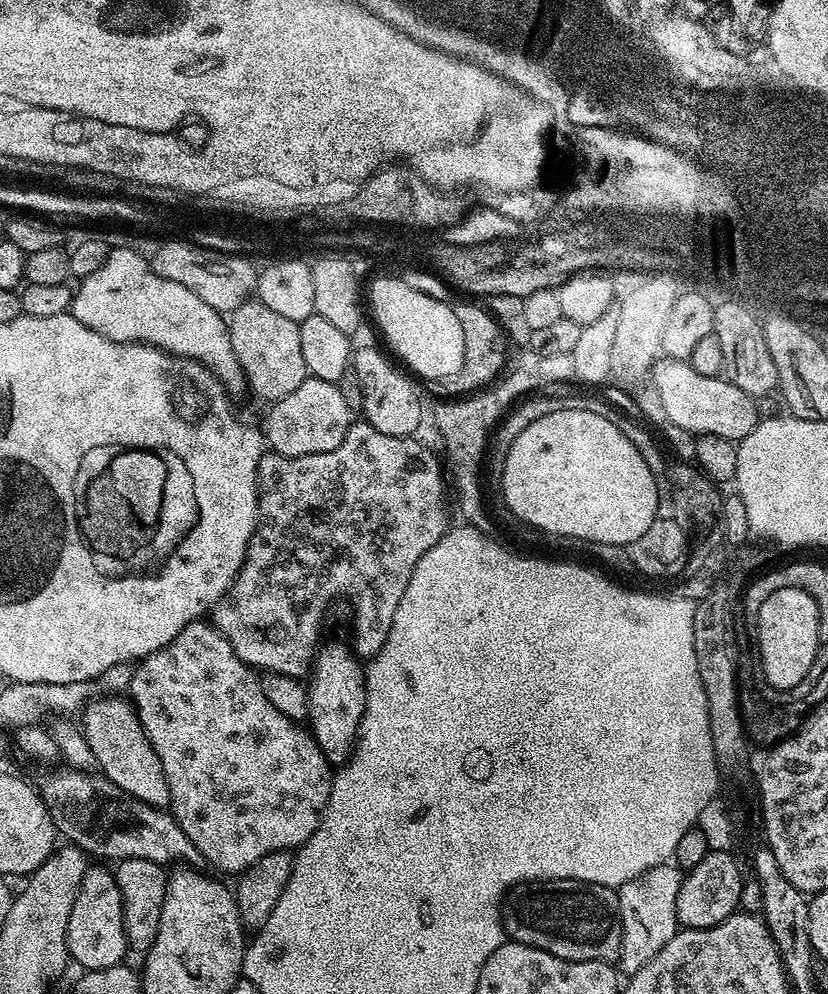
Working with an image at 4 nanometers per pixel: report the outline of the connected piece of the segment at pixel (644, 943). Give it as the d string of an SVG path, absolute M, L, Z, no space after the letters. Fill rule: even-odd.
M675 863L659 864L638 878L630 878L619 888L620 917L622 918L622 946L618 957L618 968L625 977L631 977L670 942L678 931L676 923L676 907L678 906L678 890L682 890L685 873Z

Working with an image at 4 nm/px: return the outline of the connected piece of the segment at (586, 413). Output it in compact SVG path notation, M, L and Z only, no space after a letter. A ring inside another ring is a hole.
M559 410L548 414L538 422L531 423L518 435L510 452L506 454L504 475L504 500L508 508L520 520L553 532L556 536L573 536L576 540L594 543L614 543L627 546L658 519L659 500L662 488L655 484L642 454L602 414L590 410Z

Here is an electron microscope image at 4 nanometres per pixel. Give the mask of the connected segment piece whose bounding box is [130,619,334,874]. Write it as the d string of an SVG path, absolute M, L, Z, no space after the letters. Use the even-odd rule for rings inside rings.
M203 619L194 620L187 624L182 634L178 634L178 638L174 638L174 642L170 642L162 650L145 656L139 661L135 665L133 682L130 687L130 701L136 709L137 717L141 720L141 726L150 744L157 752L158 758L161 759L166 782L169 784L170 811L176 817L178 826L182 826L186 838L194 842L194 846L202 853L209 865L212 863L220 872L239 874L250 866L254 866L258 858L266 858L266 854L300 849L310 838L310 834L318 830L318 822L330 798L334 775L333 765L329 764L327 758L322 754L311 731L302 727L297 721L286 718L286 714L282 714L270 702L270 698L266 698L261 677L247 664L241 662L238 654L234 654L230 642L213 624Z

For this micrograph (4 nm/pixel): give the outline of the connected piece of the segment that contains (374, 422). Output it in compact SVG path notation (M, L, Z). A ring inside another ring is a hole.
M357 347L350 361L364 395L363 419L382 434L412 436L420 428L420 396L416 388L376 348Z

